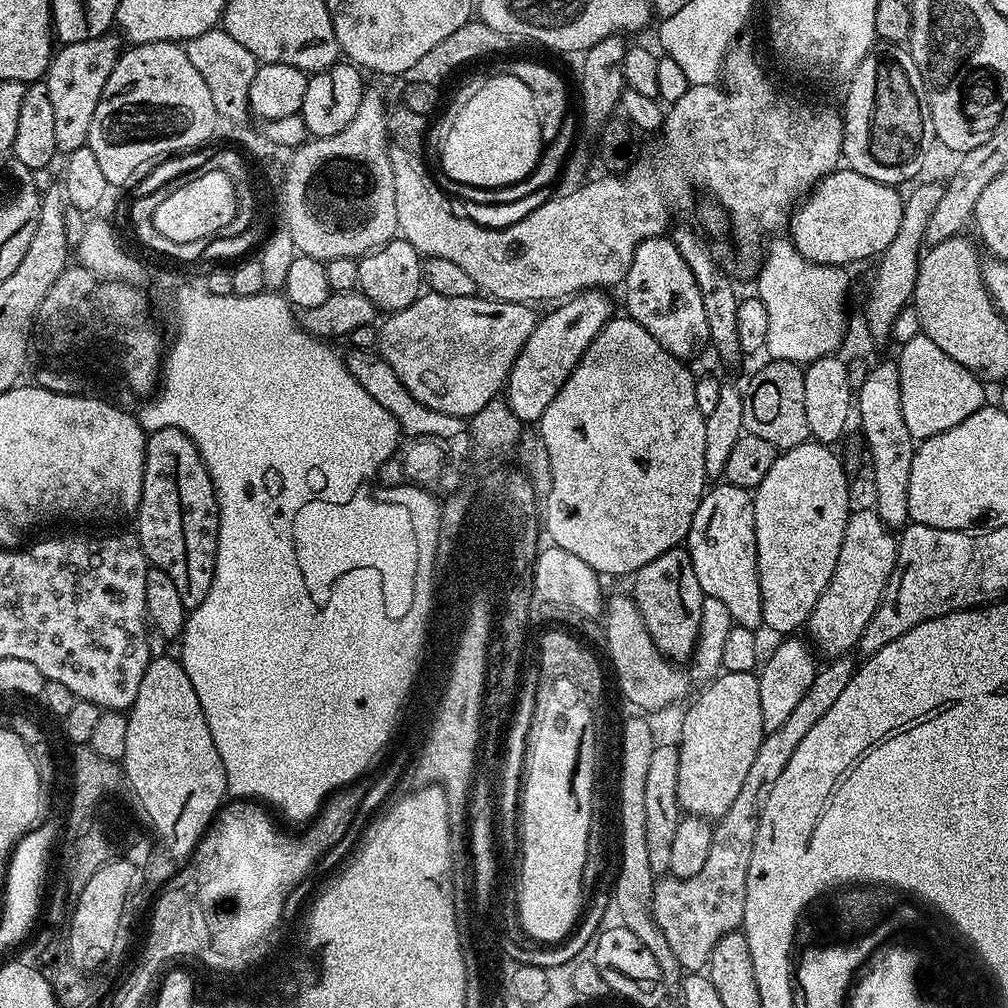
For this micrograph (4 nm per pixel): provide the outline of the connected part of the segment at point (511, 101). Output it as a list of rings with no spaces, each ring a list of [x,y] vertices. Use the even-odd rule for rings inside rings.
[[[492,80],[492,84],[460,112],[460,120],[456,120],[456,128],[452,128],[452,136],[448,136],[448,148],[444,148],[444,157],[438,164],[444,168],[447,179],[470,184],[476,190],[503,190],[534,170],[541,151],[538,110],[530,89],[523,83],[516,84],[516,80]]]

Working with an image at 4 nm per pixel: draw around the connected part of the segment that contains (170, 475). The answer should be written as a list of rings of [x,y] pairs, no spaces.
[[[167,428],[151,433],[144,445],[144,477],[142,478],[142,498],[134,517],[134,531],[144,547],[144,556],[151,567],[162,570],[174,581],[174,586],[182,598],[182,606],[194,609],[206,602],[214,578],[216,551],[218,550],[218,522],[220,511],[216,501],[216,491],[210,474],[194,446],[194,442],[182,430]]]

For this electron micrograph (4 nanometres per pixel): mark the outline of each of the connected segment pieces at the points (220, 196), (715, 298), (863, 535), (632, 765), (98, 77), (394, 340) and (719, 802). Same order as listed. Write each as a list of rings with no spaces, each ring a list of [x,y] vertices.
[[[204,170],[185,179],[170,198],[163,199],[151,223],[158,234],[166,234],[170,242],[198,242],[207,241],[215,232],[223,233],[224,227],[235,217],[235,190],[230,178],[222,171]]]
[[[678,224],[671,229],[670,238],[674,242],[678,254],[682,254],[682,258],[686,258],[686,266],[690,266],[690,274],[694,274],[694,282],[698,282],[698,290],[702,292],[702,306],[706,306],[706,326],[711,347],[716,347],[717,354],[726,363],[736,364],[742,359],[738,342],[738,306],[740,305],[738,295],[736,296],[727,274],[720,269],[715,256],[704,242],[705,237],[699,231],[696,233],[694,229],[687,228],[684,224]]]
[[[871,507],[857,512],[855,509],[849,515],[842,534],[842,550],[838,550],[838,566],[834,566],[834,574],[830,574],[830,582],[822,590],[806,625],[807,639],[817,653],[825,652],[825,657],[835,658],[851,653],[859,645],[862,630],[874,618],[874,610],[878,610],[884,588],[892,577],[897,543],[893,529]]]
[[[643,715],[632,716],[624,724],[620,732],[620,758],[618,757],[618,801],[620,800],[620,873],[616,876],[616,889],[610,895],[614,901],[614,912],[620,915],[619,923],[630,934],[638,934],[638,939],[654,954],[654,962],[658,962],[658,970],[662,970],[664,991],[669,997],[679,997],[682,992],[682,981],[686,975],[678,958],[674,958],[674,950],[670,950],[670,942],[666,942],[666,934],[657,926],[652,916],[652,886],[654,873],[650,870],[650,854],[646,851],[646,774],[650,767],[650,754],[654,754],[658,740],[652,737],[652,728],[643,720]]]
[[[105,34],[90,38],[86,42],[65,44],[48,63],[46,83],[54,109],[57,153],[67,154],[85,147],[88,143],[90,122],[94,122],[94,110],[98,110],[102,90],[106,90],[106,78],[110,78],[122,51],[121,37],[112,35]]]
[[[428,290],[410,306],[383,317],[378,351],[422,406],[471,418],[507,385],[510,370],[538,319],[532,308],[531,303],[515,304],[480,294],[446,297]]]
[[[721,671],[696,696],[680,724],[680,774],[678,802],[685,813],[701,818],[719,818],[734,806],[738,790],[754,754],[765,738],[762,722],[762,694],[758,694],[760,677],[756,672]]]

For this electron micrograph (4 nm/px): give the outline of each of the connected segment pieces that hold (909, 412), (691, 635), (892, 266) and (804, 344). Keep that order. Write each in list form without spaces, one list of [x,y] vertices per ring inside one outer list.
[[[923,334],[910,338],[910,342],[899,345],[898,365],[901,376],[902,413],[907,429],[916,442],[942,434],[950,426],[958,426],[970,414],[985,407],[985,385],[966,366],[958,366],[950,354],[945,354],[930,338]]]
[[[687,547],[671,548],[654,558],[654,562],[646,562],[646,566],[635,573],[635,580],[630,595],[636,602],[639,623],[652,639],[651,647],[656,647],[668,660],[687,661],[696,650],[705,598],[698,586],[698,578],[694,578],[694,566]]]
[[[932,180],[929,184],[917,183],[912,193],[907,193],[902,214],[902,226],[898,226],[898,234],[894,234],[894,242],[879,257],[880,266],[876,270],[876,277],[872,280],[869,290],[868,305],[864,308],[864,320],[868,323],[868,332],[874,339],[880,340],[891,337],[892,320],[898,318],[900,311],[909,307],[912,291],[918,278],[918,264],[925,247],[924,235],[926,226],[930,222],[930,214],[934,214],[938,201],[944,193],[944,184]]]
[[[788,238],[769,239],[759,264],[760,273],[756,276],[754,292],[762,306],[766,306],[764,352],[773,360],[789,360],[801,366],[839,353],[844,327],[848,324],[844,317],[844,303],[848,300],[848,276],[844,272],[847,271],[839,264],[807,260],[798,254]]]

